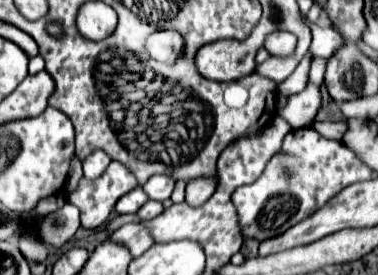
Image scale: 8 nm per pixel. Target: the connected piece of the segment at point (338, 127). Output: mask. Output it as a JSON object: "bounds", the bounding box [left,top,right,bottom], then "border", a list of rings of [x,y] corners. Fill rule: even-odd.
{"bounds":[311,122,347,140],"border":[[[313,122],[311,128],[317,130],[325,138],[341,140],[343,134],[345,134],[345,130],[347,130],[347,124],[345,122]]]}

